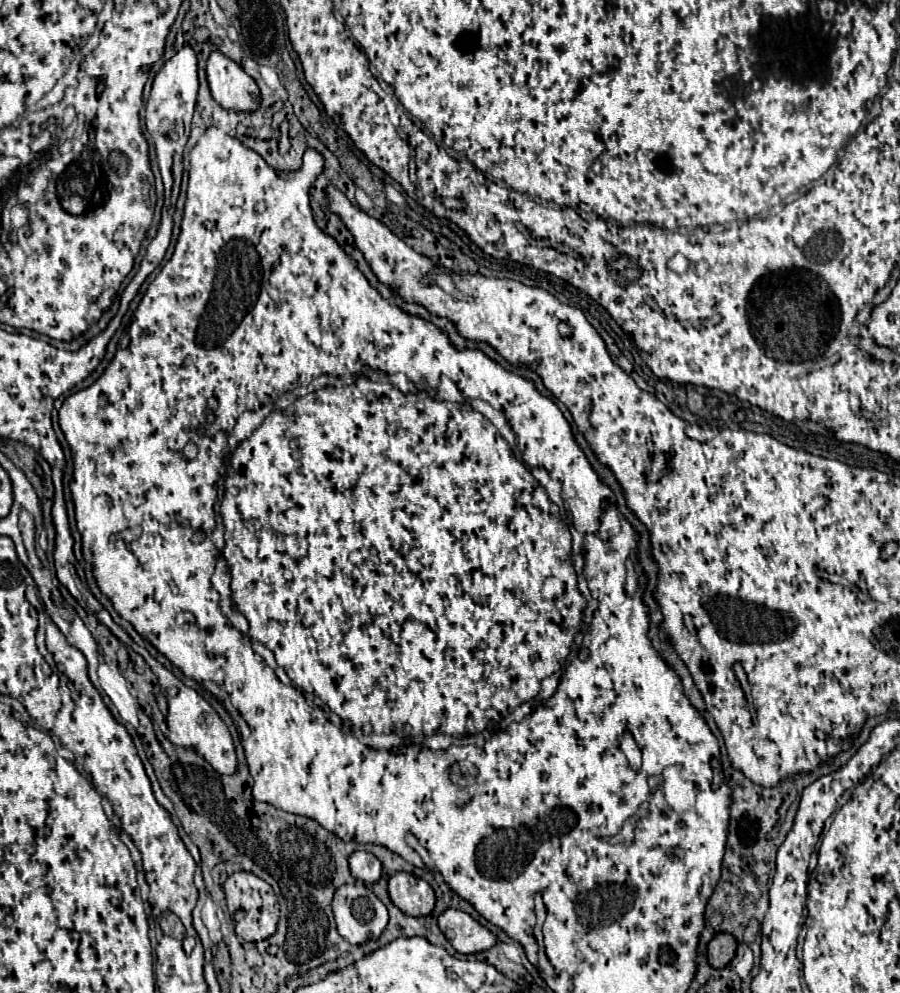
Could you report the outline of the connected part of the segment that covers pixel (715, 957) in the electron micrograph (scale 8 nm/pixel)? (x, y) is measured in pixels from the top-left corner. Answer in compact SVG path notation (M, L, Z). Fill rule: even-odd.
M717 933L713 937L713 941L709 943L709 949L707 949L709 965L715 969L727 967L731 963L731 959L735 957L735 951L737 951L735 937L727 935L727 933ZM727 945L729 945L729 953L727 953Z

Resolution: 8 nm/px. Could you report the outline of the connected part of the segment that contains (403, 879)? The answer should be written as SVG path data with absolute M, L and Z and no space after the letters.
M395 873L389 877L389 897L411 917L427 917L435 907L435 891L431 885L411 873Z

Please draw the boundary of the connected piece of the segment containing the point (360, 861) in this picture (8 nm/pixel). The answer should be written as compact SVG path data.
M355 851L349 857L349 865L351 865L351 875L359 881L363 881L367 887L371 887L373 883L379 881L381 877L381 861L365 851Z

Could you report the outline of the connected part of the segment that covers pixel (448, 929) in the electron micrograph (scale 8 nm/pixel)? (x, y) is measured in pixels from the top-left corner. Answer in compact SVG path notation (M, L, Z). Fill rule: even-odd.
M447 909L439 917L439 929L461 955L487 951L497 943L497 937L487 927L459 909Z

